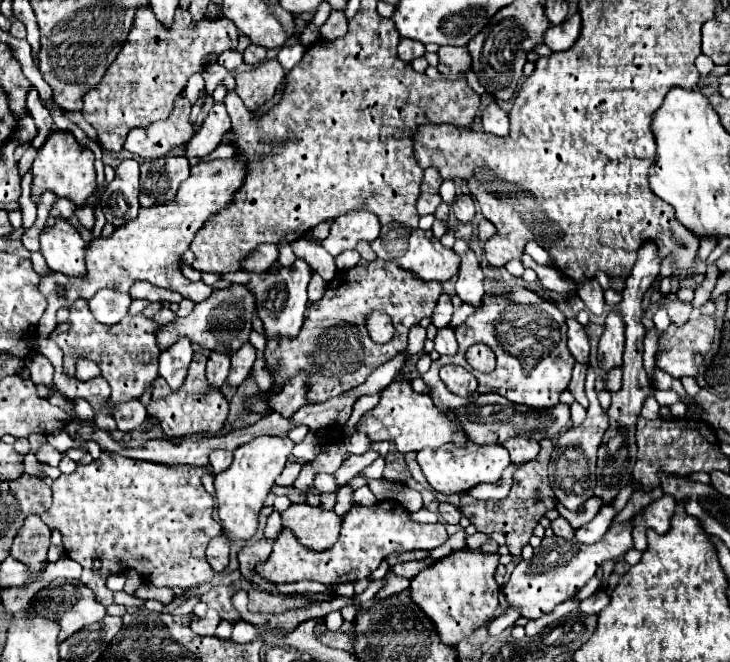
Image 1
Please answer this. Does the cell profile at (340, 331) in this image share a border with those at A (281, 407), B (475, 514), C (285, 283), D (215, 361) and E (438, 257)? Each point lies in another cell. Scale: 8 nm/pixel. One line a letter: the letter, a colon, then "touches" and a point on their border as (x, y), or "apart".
A: touches (305, 386)
B: apart
C: touches (299, 330)
D: apart
E: touches (409, 270)

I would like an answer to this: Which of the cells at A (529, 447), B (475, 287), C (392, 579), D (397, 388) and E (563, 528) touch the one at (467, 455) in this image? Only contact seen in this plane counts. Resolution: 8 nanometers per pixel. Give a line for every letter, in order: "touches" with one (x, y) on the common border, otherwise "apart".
A: touches (507, 451)
B: apart
C: apart
D: touches (443, 445)
E: apart

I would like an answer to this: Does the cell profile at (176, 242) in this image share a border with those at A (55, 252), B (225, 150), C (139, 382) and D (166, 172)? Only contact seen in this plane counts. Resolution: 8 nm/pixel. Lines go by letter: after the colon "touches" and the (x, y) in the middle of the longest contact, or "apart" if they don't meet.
A: touches (74, 275)
B: touches (218, 158)
C: touches (78, 298)
D: touches (174, 195)

